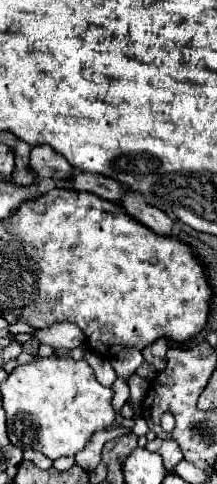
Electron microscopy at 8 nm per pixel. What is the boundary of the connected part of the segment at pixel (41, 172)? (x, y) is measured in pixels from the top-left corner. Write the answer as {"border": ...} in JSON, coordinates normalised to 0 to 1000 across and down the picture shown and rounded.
{"border":[[[184,298],[147,306],[138,318],[138,347],[184,368],[249,368],[249,372],[323,372],[341,360],[341,347],[295,322],[267,322],[221,298]]]}

